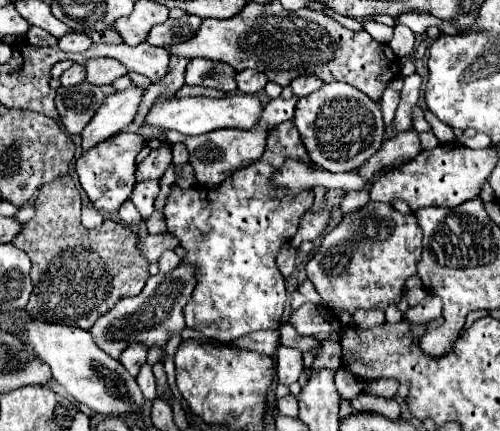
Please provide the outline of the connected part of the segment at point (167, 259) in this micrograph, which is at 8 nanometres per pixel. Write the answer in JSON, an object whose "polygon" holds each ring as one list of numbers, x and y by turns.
{"polygon":[[173,250,163,252,163,256,159,258,159,268,161,268,161,272,171,272,171,268,175,268,175,266,179,266,179,264,181,264,181,258,179,258]]}

